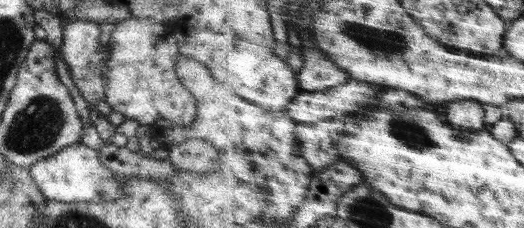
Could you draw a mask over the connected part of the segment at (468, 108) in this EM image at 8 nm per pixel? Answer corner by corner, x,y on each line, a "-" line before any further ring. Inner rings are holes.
461,100
447,103
447,115
451,129
458,134
485,130
485,109
479,101

